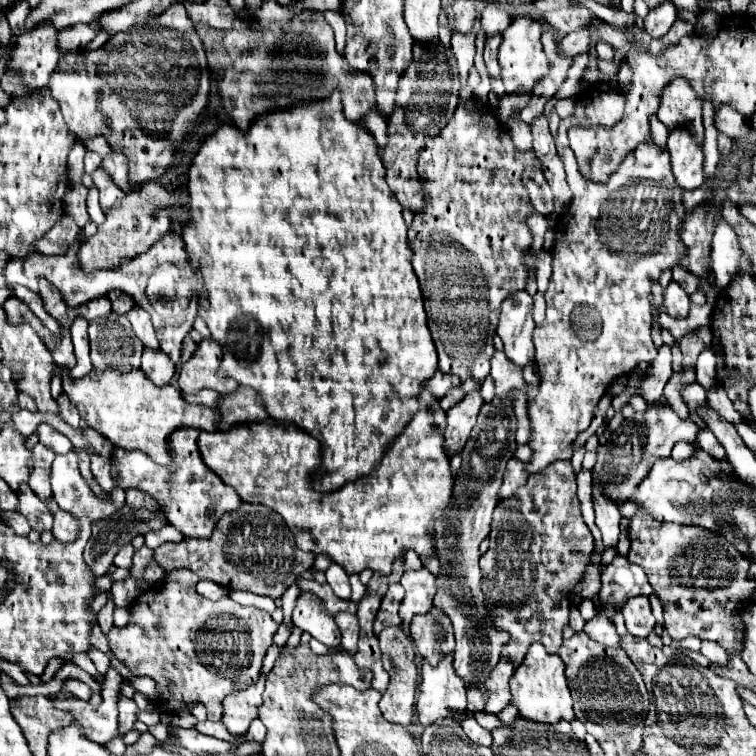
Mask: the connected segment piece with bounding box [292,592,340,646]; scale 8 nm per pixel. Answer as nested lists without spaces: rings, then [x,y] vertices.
[[[302,592],[298,596],[292,622],[318,642],[326,646],[340,646],[340,630],[334,618],[322,610],[322,602],[314,594]]]

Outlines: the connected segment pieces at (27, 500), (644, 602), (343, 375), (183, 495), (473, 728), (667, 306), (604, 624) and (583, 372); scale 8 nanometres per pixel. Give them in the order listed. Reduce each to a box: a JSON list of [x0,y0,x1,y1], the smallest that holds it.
[[16,484,52,532],[622,596,656,638],[182,90,438,492],[112,428,242,538],[462,718,492,746],[664,282,690,318],[583,615,618,648],[526,130,686,474]]

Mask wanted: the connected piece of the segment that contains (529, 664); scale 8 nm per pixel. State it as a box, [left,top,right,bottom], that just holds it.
[510,642,574,724]

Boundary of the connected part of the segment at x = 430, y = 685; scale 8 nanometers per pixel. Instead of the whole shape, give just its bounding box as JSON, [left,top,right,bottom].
[416,656,466,726]

